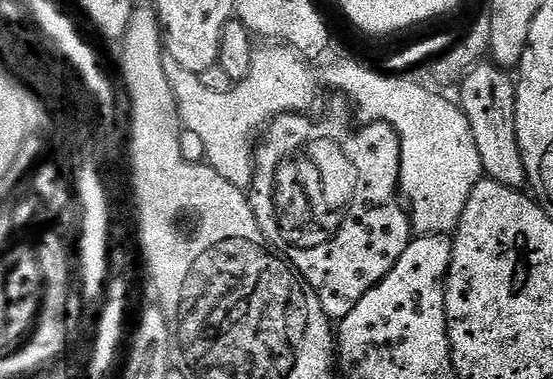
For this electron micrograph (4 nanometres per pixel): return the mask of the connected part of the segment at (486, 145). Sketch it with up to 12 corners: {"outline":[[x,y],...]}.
{"outline":[[477,65],[456,101],[483,174],[525,190],[515,78]]}

